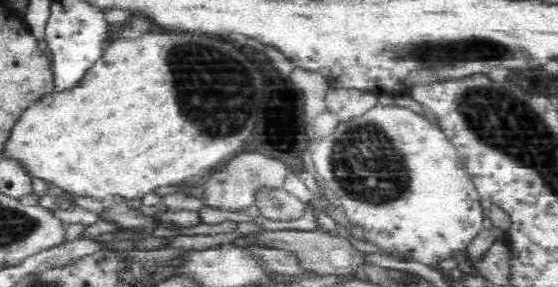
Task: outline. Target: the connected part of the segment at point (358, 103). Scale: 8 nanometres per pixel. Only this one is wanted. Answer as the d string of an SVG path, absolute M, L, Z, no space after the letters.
M329 86L324 94L324 106L347 122L371 110L377 104L377 99L378 95L369 91Z

